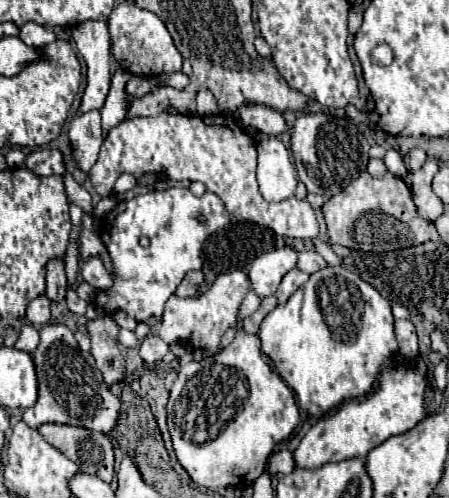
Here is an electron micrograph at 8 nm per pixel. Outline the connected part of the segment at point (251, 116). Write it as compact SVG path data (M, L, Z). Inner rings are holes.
M241 106L235 112L235 118L243 124L243 126L255 126L257 130L265 132L265 134L283 134L287 132L287 122L283 118L283 114L275 108L269 106Z

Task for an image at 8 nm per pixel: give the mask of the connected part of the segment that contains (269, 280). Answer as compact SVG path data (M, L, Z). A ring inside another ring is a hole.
M289 246L261 254L259 258L253 260L247 274L251 282L251 290L261 300L273 296L281 278L295 268L295 262L297 262L297 252Z

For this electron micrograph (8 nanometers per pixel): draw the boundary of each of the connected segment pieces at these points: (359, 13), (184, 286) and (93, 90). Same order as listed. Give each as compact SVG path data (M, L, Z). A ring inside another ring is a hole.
M352 6L348 14L349 33L355 35L360 29L363 21L364 9L362 6Z
M193 270L191 274L187 274L187 276L183 278L183 282L177 286L175 294L181 296L181 298L185 298L185 296L195 296L197 290L199 290L199 286L201 286L201 282L203 282L203 272L201 272L201 270Z
M87 20L71 28L71 38L87 64L87 86L81 98L79 114L99 110L105 104L111 84L111 56L109 56L109 28L107 22Z

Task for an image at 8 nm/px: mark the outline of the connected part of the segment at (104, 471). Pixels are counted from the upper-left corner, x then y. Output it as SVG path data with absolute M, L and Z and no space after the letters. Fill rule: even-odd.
M51 422L39 426L39 434L73 460L81 472L93 474L103 482L113 480L113 444L105 434Z

